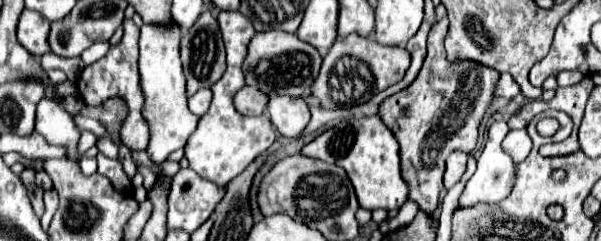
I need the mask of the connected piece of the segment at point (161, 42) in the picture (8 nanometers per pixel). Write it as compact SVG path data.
M175 21L167 25L149 25L141 27L139 39L139 73L141 73L141 87L145 93L145 107L143 115L151 127L151 141L147 147L149 159L153 163L161 163L169 157L171 151L185 147L185 141L197 129L199 117L193 115L187 107L185 97L185 77L179 59L179 41L181 41L181 27Z

